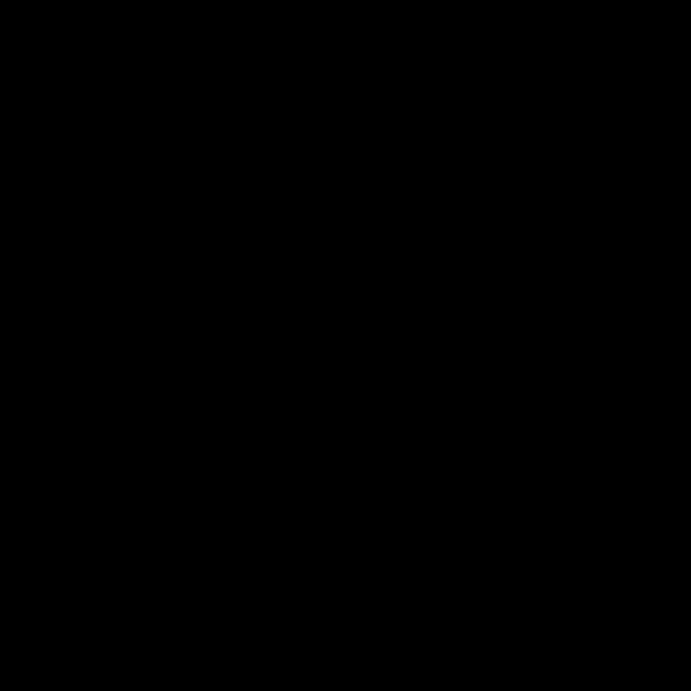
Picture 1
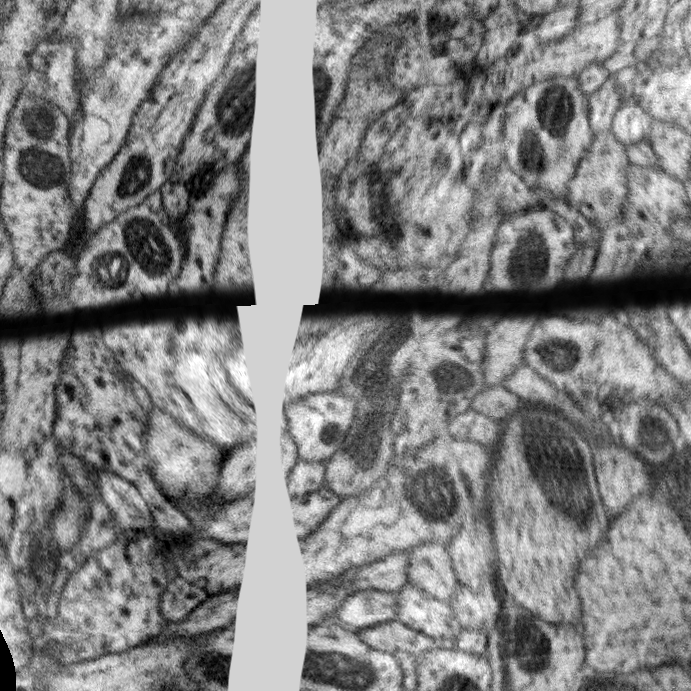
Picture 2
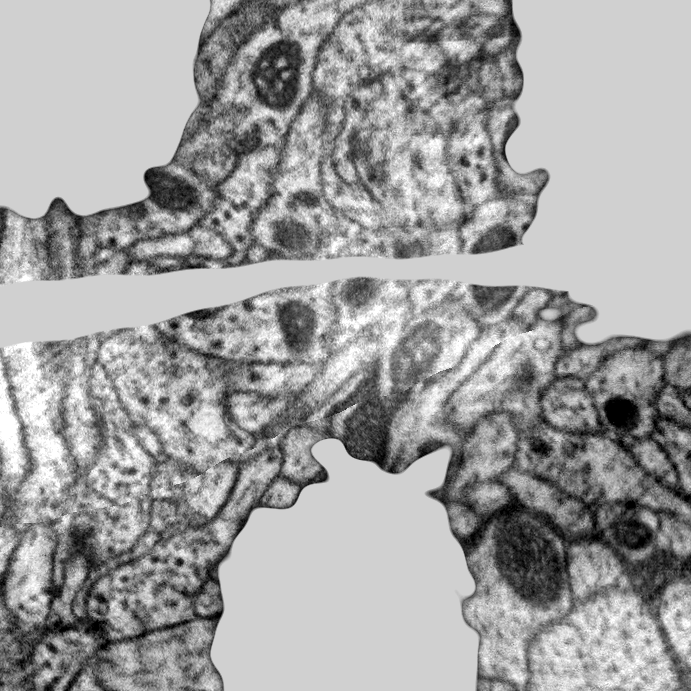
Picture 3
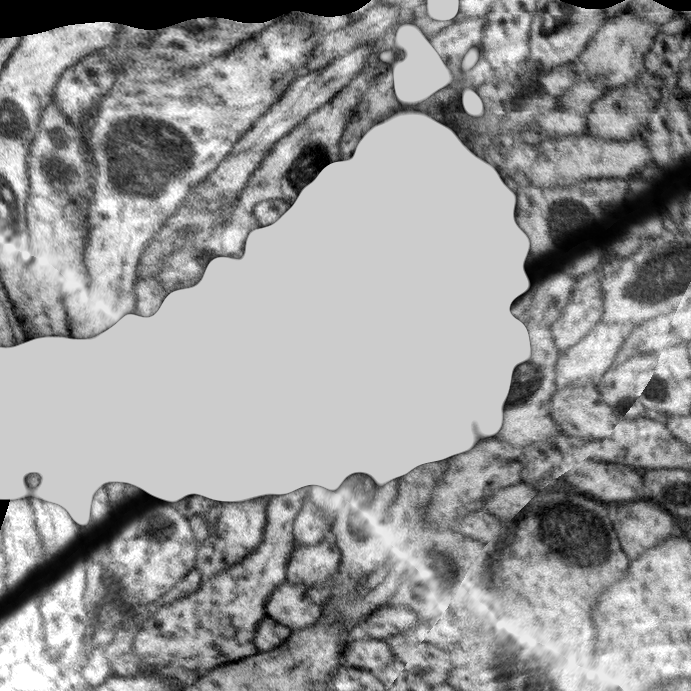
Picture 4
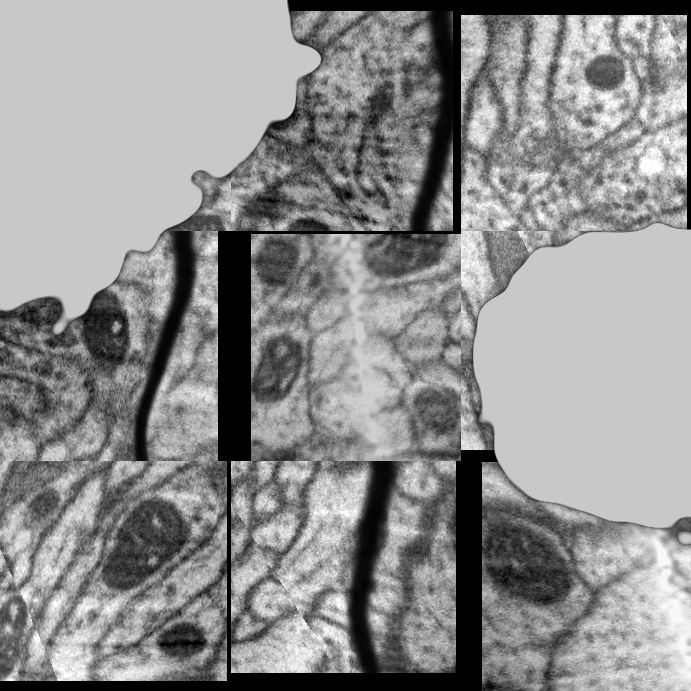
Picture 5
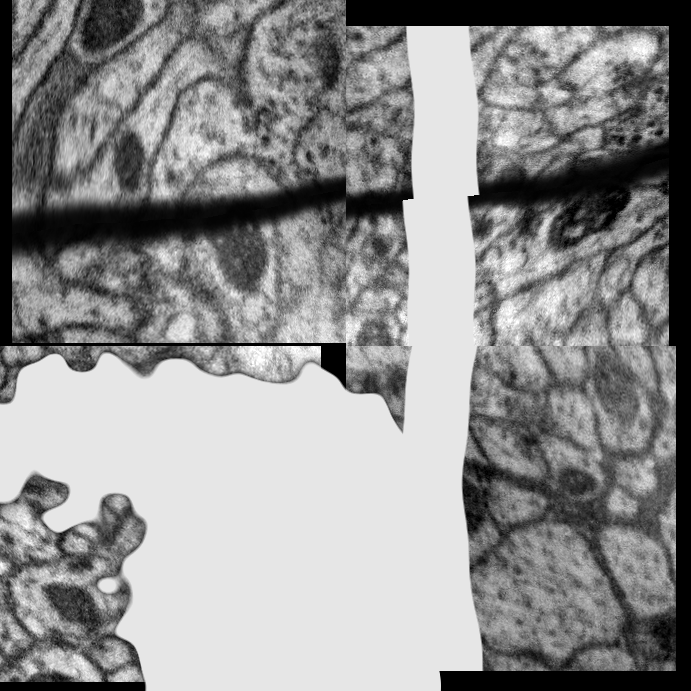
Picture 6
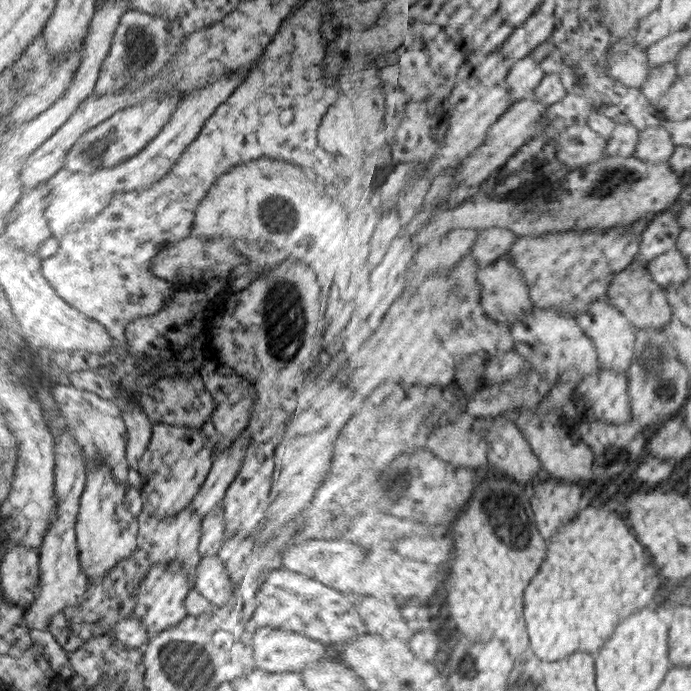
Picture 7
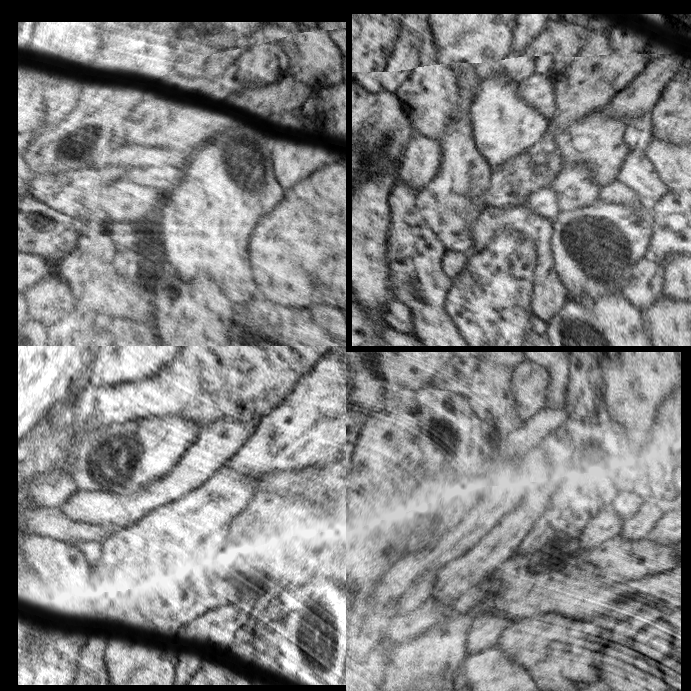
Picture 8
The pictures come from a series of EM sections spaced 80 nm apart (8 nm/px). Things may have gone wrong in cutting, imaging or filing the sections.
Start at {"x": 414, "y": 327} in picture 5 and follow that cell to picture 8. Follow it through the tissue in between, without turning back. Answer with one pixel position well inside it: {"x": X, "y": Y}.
{"x": 638, "y": 678}

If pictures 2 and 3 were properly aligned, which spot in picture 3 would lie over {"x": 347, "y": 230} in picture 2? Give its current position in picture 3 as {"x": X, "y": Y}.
{"x": 326, "y": 180}

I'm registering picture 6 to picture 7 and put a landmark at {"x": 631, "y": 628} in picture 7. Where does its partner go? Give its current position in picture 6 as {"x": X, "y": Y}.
{"x": 604, "y": 665}

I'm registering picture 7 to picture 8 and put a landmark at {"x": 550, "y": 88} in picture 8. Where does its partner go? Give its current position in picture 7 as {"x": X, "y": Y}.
{"x": 141, "y": 501}

